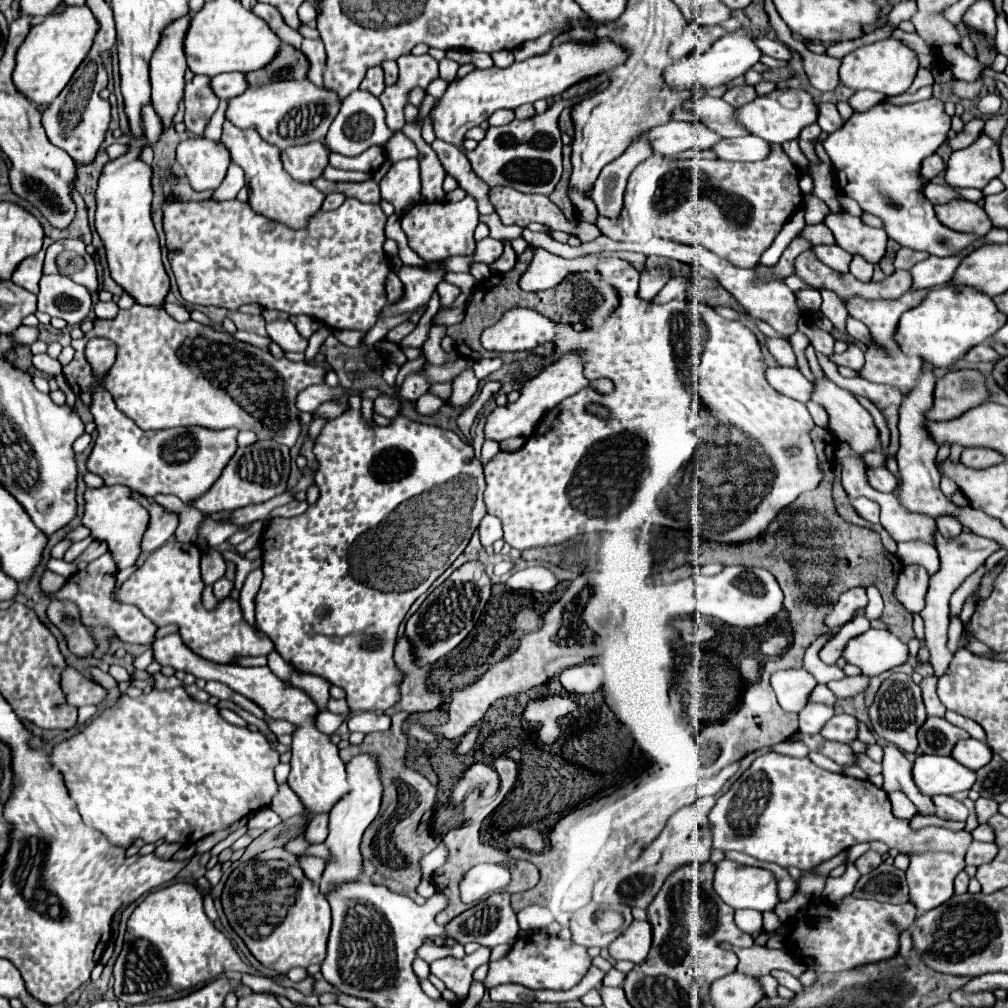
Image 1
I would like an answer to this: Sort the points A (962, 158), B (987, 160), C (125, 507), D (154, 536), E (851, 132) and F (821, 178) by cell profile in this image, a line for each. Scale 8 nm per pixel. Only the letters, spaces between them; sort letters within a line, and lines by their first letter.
A B
C
D
E
F

